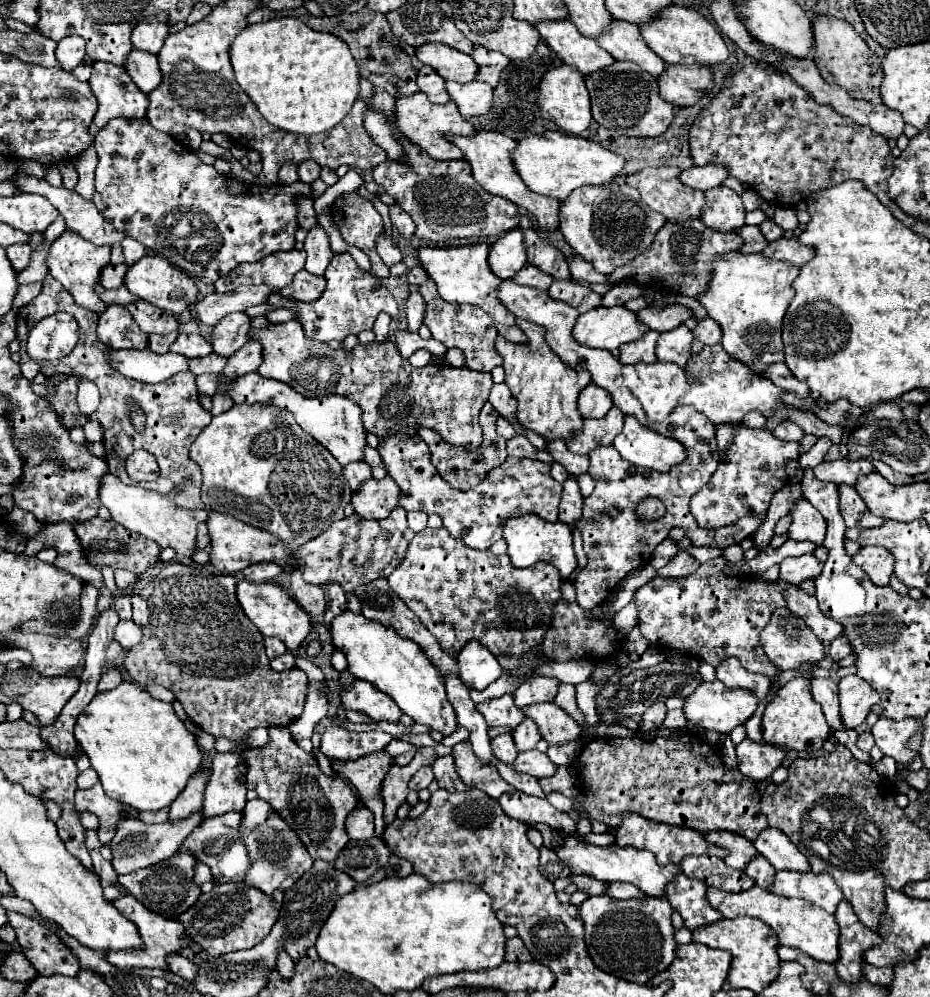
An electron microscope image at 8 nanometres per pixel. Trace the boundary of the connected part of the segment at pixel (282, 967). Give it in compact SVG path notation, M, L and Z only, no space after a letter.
M282 948L282 952L280 952L280 956L278 956L276 968L278 968L278 972L284 974L284 978L290 978L290 974L292 974L292 970L294 970L294 962L292 962L292 958L286 954L284 948Z

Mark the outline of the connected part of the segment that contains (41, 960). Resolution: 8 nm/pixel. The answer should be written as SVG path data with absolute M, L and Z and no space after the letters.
M8 910L6 914L8 914L8 922L18 934L18 944L22 952L26 954L26 958L30 958L30 962L34 962L34 968L42 976L50 976L50 974L72 976L80 970L78 960L60 942L52 926L32 920L20 912Z

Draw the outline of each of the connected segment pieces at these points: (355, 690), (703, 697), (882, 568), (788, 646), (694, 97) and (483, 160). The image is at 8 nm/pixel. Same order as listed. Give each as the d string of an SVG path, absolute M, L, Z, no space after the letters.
M354 680L342 686L340 698L346 710L362 712L376 722L380 720L398 722L402 716L402 710L396 706L396 702L390 696L382 694L376 686L372 686L366 680Z
M714 680L714 682L702 682L702 686L698 686L698 690L690 698L686 698L684 714L688 722L700 728L716 730L720 734L730 734L736 726L744 724L756 712L758 702L760 700L752 690L730 690L720 680Z
M866 546L860 548L854 556L852 556L854 564L858 564L868 578L878 584L878 586L886 586L890 580L890 574L894 570L894 558L890 558L888 550L876 548L876 546Z
M788 608L774 610L774 614L770 616L766 628L760 632L760 644L762 644L764 652L766 652L766 656L770 658L770 662L774 662L780 670L798 668L798 670L810 672L812 668L808 664L820 662L824 658L824 646L822 646L822 642L804 624L804 620L800 616L796 616L794 612L790 612Z
M670 64L658 76L660 94L664 100L672 102L674 106L692 106L696 104L706 90L712 88L712 72L706 66L692 64Z
M480 130L472 136L454 136L450 134L448 138L450 142L454 142L454 146L458 146L462 150L462 158L470 164L472 168L472 174L474 174L474 180L484 188L488 190L490 194L496 194L496 196L502 196L510 202L514 202L518 208L524 208L528 214L534 216L538 228L548 234L548 232L554 232L558 228L558 222L560 222L560 216L558 216L558 208L560 208L560 202L554 200L554 198L548 198L548 196L540 196L540 194L534 194L532 190L526 188L526 184L522 182L522 178L516 174L512 162L510 162L510 150L514 150L516 142L512 138L506 138L504 134L500 132L490 132L490 130Z

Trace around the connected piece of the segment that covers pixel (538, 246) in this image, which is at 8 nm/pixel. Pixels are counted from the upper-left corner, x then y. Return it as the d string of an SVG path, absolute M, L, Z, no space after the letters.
M526 216L520 218L518 228L524 234L524 248L526 248L528 262L534 264L536 268L540 268L542 272L550 274L556 280L568 280L570 270L568 270L564 254L556 246L548 244L548 240L540 238L540 234L536 232L536 228L532 226L532 222Z

